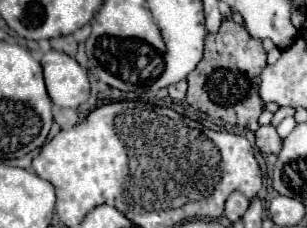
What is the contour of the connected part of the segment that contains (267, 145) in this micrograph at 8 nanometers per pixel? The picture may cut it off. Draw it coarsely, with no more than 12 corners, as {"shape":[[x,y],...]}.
{"shape":[[274,125],[256,131],[256,147],[262,153],[280,153],[282,139]]}

